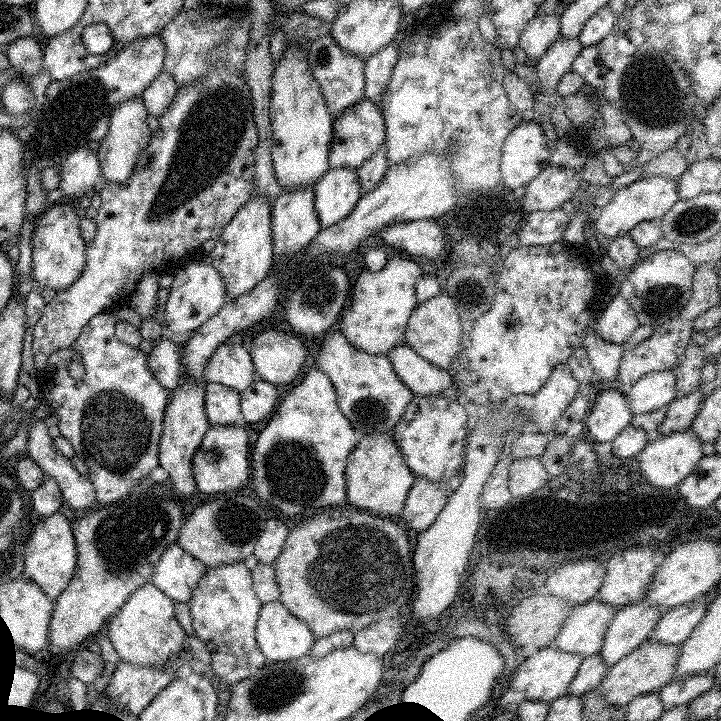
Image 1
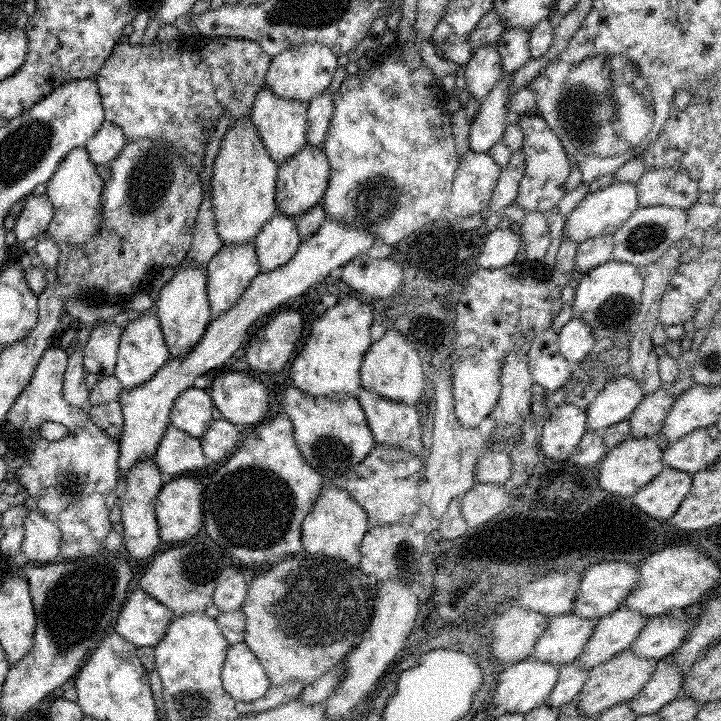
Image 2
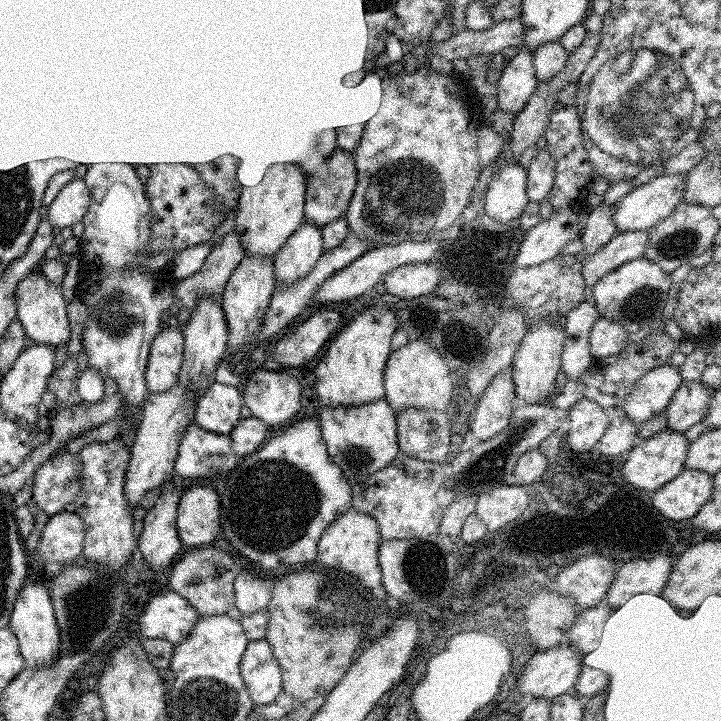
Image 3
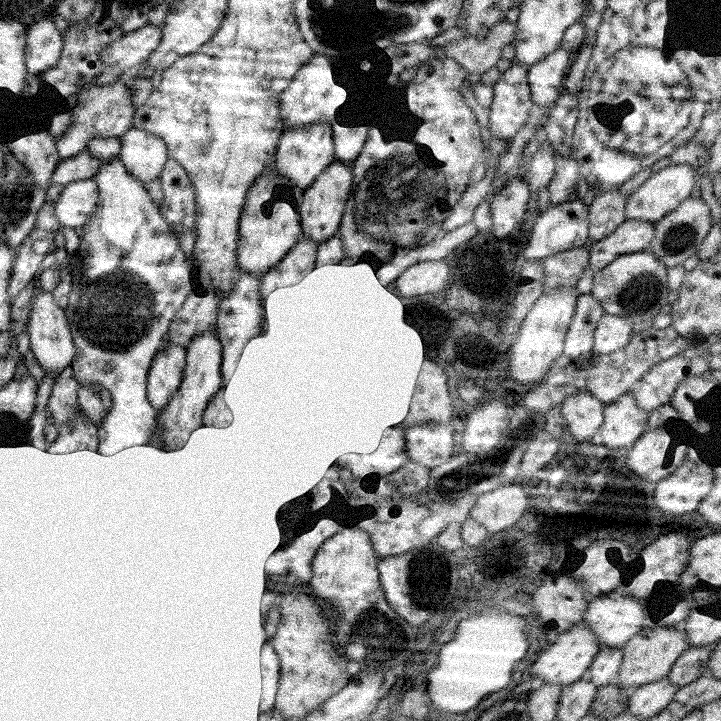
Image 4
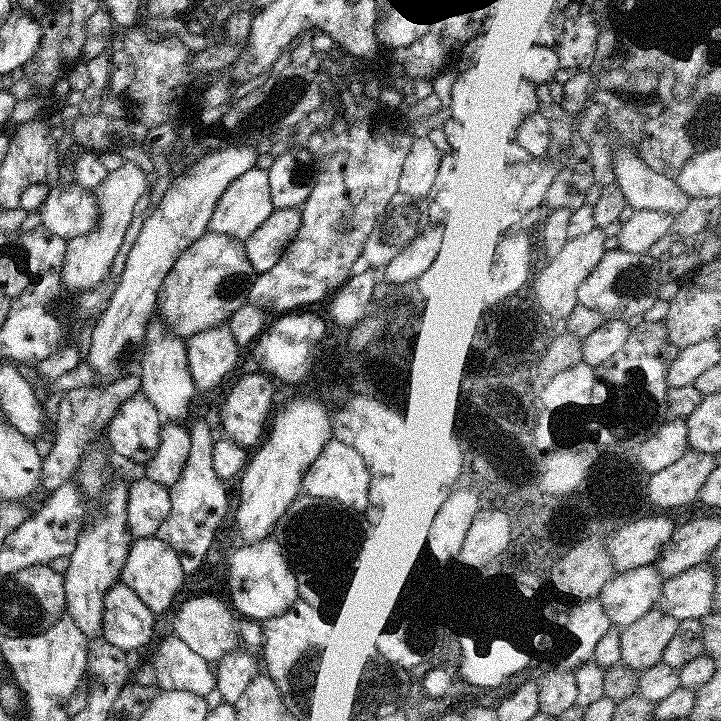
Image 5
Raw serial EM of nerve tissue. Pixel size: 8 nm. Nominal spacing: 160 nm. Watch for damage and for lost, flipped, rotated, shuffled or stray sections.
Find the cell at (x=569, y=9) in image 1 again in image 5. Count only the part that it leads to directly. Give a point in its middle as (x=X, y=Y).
(x=534, y=132)

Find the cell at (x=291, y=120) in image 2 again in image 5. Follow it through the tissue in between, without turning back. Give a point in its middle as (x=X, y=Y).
(x=243, y=206)

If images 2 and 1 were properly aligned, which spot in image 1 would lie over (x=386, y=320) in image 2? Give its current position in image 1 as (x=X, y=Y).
(x=435, y=290)

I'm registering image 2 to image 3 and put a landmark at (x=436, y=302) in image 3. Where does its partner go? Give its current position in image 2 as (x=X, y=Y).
(x=409, y=304)

